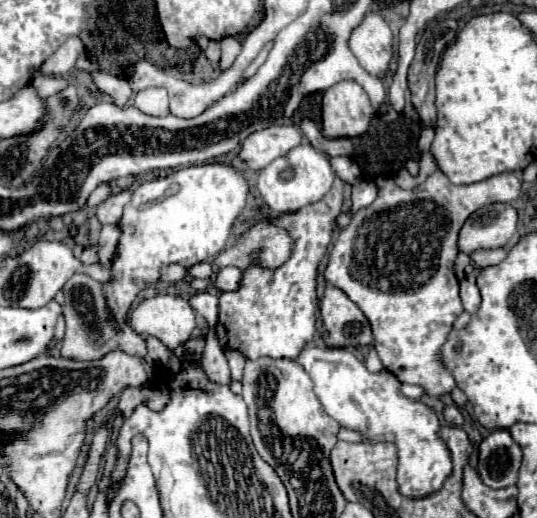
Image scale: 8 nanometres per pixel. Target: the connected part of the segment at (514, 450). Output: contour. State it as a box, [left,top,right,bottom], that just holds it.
[479,431,521,489]

